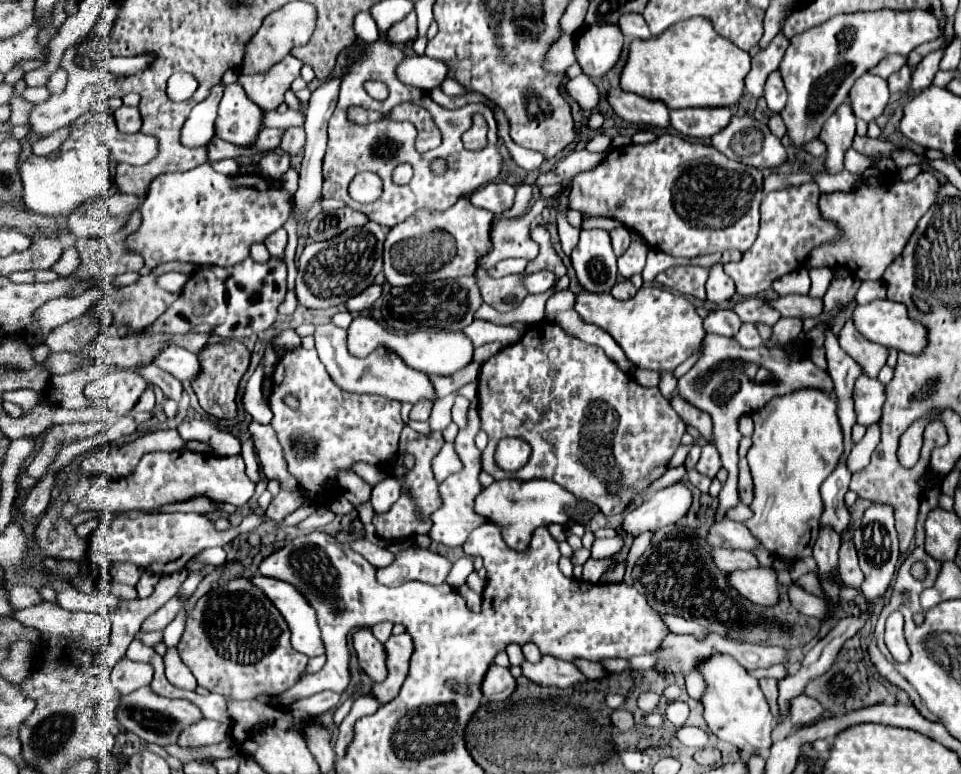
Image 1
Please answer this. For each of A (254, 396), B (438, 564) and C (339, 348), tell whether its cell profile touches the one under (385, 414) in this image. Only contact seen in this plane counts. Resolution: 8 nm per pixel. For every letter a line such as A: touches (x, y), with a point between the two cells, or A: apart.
A: touches (271, 411)
B: apart
C: touches (347, 389)

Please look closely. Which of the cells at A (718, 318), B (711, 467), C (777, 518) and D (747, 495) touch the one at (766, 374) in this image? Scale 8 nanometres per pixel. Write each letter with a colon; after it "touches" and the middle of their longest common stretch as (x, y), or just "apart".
A: touches (720, 334)
B: touches (718, 453)
C: touches (790, 392)
D: touches (738, 480)

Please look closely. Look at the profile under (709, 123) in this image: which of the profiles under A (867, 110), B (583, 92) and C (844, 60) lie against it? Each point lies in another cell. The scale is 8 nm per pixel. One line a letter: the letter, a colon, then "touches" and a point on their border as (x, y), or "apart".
A: apart
B: apart
C: apart

